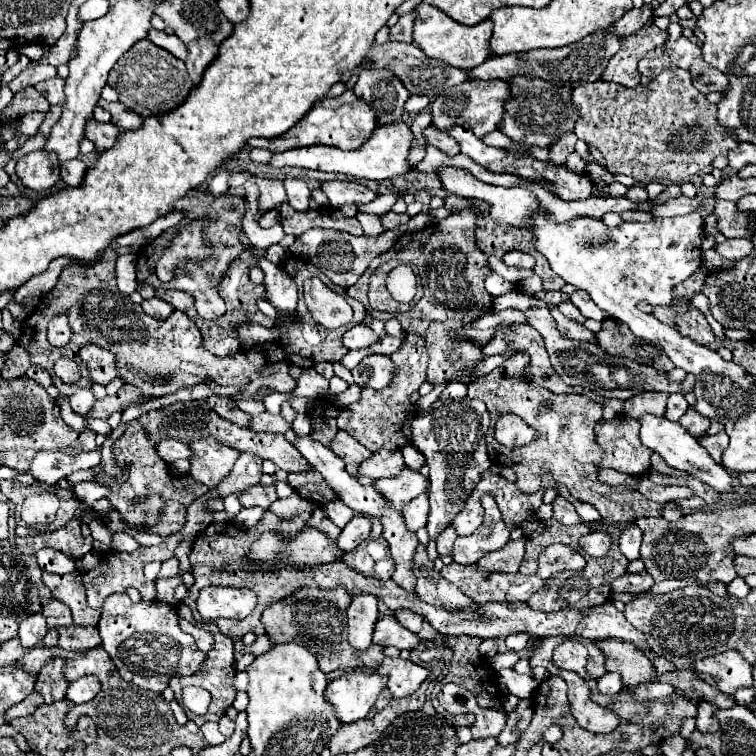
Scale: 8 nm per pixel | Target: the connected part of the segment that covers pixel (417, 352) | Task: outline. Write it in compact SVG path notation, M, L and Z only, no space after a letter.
M406 333L402 347L392 353L390 357L396 367L396 381L388 389L374 391L374 389L362 389L360 399L346 409L342 409L338 417L338 429L348 431L356 441L360 441L366 449L378 451L378 449L400 449L408 443L412 443L410 437L410 421L416 415L414 405L410 403L410 395L420 389L420 385L426 381L426 369L428 369L428 353L426 353L426 341L418 333Z

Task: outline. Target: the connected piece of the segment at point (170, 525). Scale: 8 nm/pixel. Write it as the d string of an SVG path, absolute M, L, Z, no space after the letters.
M168 501L164 505L164 511L162 515L158 517L158 523L156 525L130 525L122 519L122 523L134 531L140 531L140 533L150 533L150 535L170 535L170 533L176 533L180 531L184 525L186 525L186 507L180 505L178 501Z

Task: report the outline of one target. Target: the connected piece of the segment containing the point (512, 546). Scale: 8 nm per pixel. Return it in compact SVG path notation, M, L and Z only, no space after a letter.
M522 537L518 540L509 540L502 549L486 553L482 557L480 567L484 571L504 571L504 573L516 573L525 554L526 538Z

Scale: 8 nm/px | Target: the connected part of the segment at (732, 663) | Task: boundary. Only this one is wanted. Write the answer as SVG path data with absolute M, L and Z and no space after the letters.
M724 651L720 655L706 657L694 663L696 673L708 673L716 683L722 681L722 691L734 695L740 687L752 687L752 665L736 651Z

